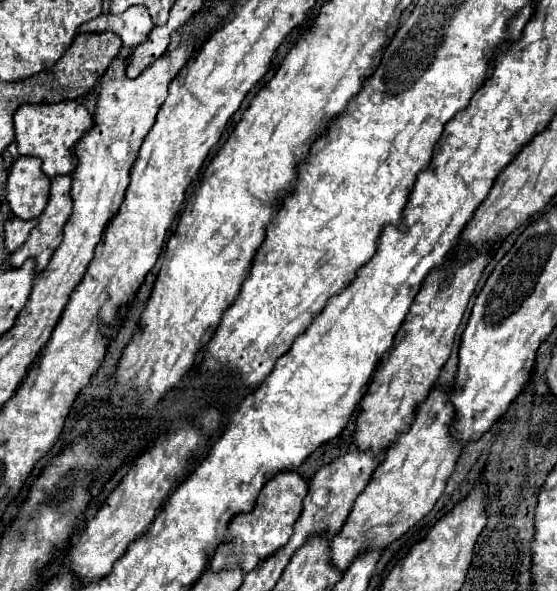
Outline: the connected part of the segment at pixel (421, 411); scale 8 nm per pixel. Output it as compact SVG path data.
M432 390L418 410L414 424L408 432L400 434L396 444L386 452L382 464L372 474L364 492L356 498L346 524L330 540L330 562L340 572L346 572L356 556L368 550L384 550L398 538L402 538L416 522L420 522L444 494L448 476L454 470L456 458L462 448L450 436L450 422L454 418L454 406L448 402L446 390Z

